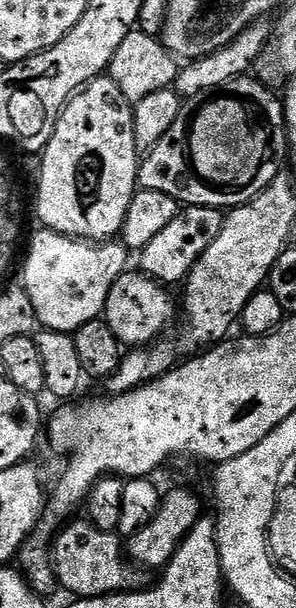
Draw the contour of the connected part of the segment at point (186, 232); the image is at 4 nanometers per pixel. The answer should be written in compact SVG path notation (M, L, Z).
M189 205L181 208L179 213L146 243L144 249L139 250L140 265L139 272L144 276L152 278L154 281L172 287L172 284L183 282L187 278L188 272L198 263L198 259L218 239L218 231L222 231L225 214L218 209L206 209L203 205Z

